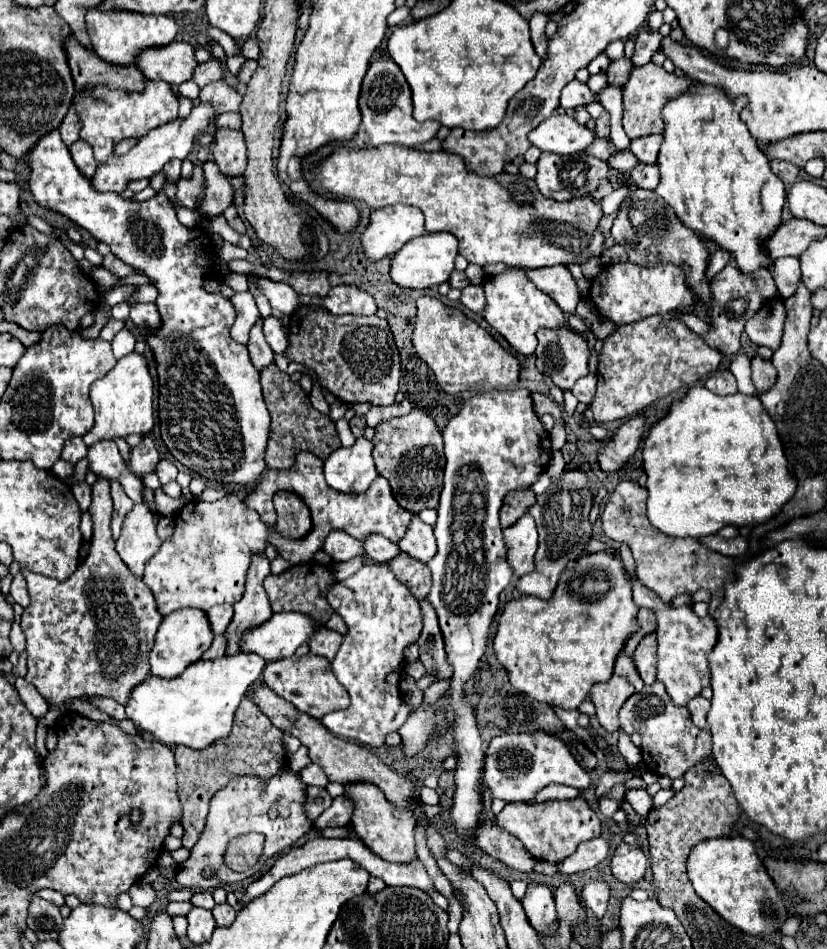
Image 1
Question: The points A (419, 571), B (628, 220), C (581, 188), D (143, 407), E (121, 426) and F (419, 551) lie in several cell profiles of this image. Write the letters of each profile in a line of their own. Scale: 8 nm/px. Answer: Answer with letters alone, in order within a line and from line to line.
A
B
C
D E
F

